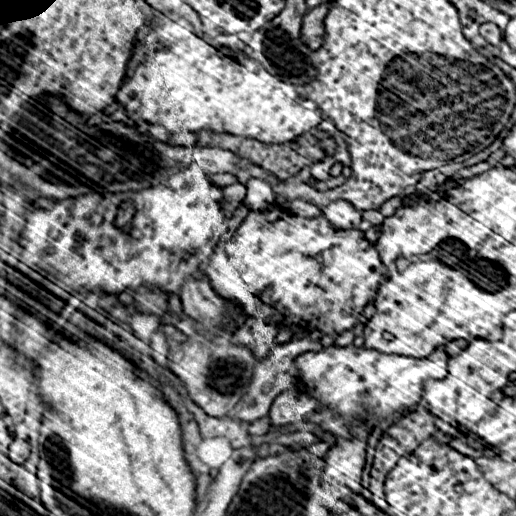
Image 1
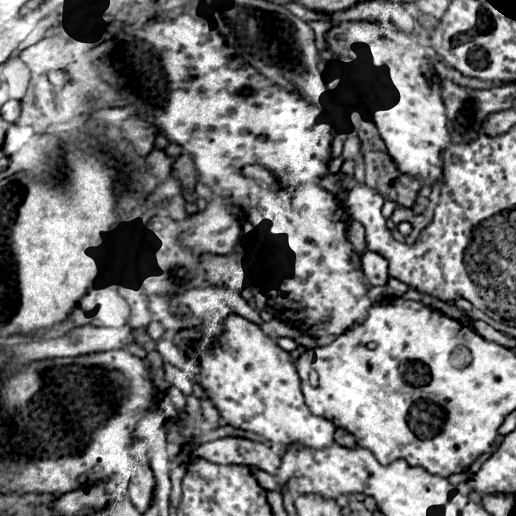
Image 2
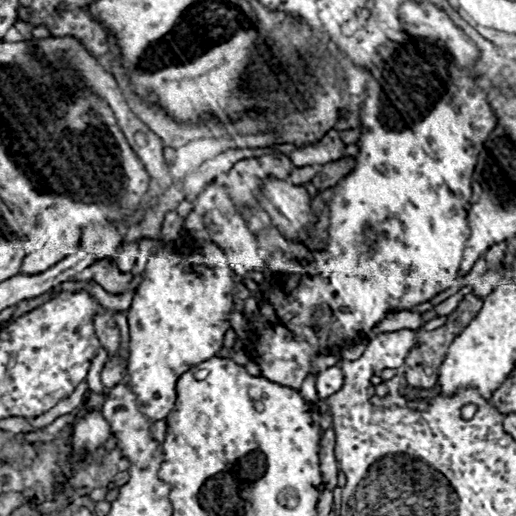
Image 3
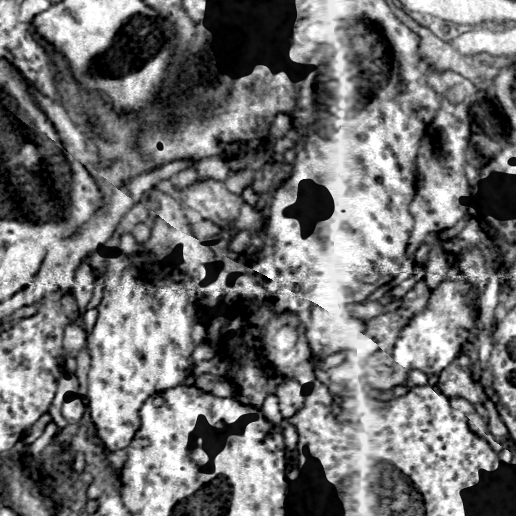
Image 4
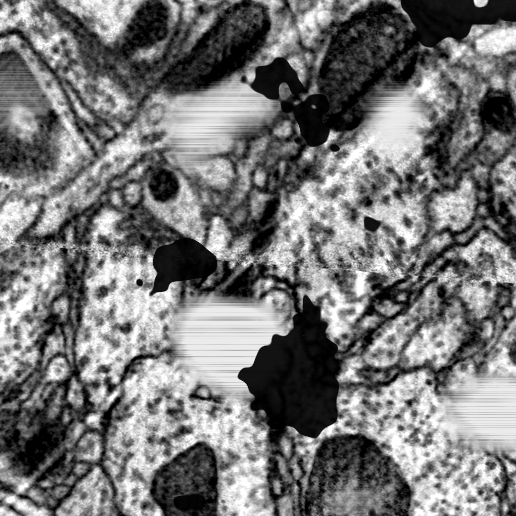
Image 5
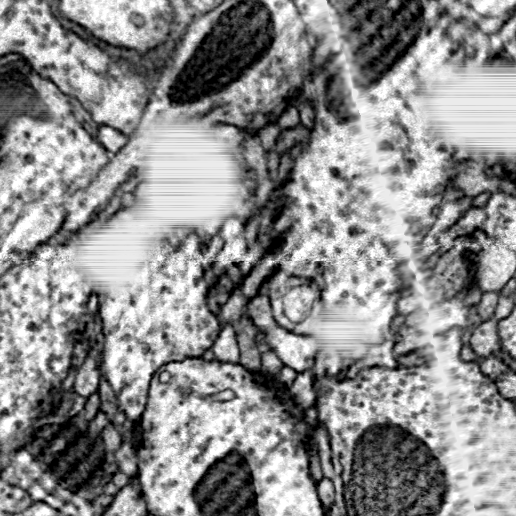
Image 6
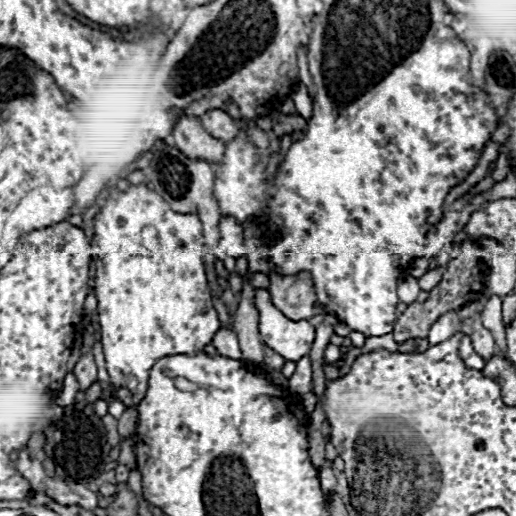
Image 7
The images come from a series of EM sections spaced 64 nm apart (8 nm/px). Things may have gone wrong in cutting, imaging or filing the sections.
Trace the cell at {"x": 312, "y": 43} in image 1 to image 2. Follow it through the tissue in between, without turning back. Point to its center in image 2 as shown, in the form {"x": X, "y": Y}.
{"x": 497, "y": 124}

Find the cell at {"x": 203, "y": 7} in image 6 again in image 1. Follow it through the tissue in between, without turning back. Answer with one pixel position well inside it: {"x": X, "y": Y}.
{"x": 19, "y": 452}

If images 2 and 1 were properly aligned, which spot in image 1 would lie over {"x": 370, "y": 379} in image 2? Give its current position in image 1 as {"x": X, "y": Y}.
{"x": 425, "y": 292}

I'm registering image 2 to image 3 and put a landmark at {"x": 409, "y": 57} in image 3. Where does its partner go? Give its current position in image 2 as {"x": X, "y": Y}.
{"x": 111, "y": 61}

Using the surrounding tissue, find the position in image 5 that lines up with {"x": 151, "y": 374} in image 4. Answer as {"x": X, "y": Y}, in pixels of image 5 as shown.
{"x": 138, "y": 339}

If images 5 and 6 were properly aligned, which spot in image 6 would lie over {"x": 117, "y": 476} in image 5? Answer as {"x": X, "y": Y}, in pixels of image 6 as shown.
{"x": 153, "y": 484}

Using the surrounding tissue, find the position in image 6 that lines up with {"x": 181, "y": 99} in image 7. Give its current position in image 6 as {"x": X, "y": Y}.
{"x": 183, "y": 107}

